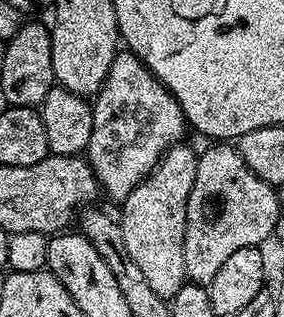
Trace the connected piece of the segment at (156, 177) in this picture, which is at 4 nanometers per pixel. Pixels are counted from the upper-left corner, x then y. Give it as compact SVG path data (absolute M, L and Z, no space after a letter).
M187 146L170 147L159 164L121 205L125 249L129 249L129 257L133 257L141 268L141 274L145 281L149 281L157 297L168 301L188 282L185 273L185 217L189 193L193 189L193 181L197 181L199 157L196 148Z

